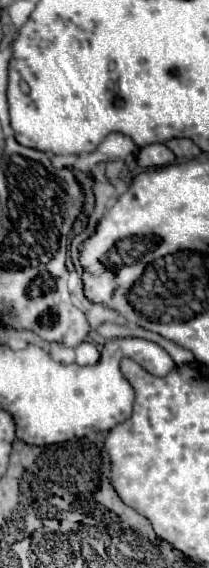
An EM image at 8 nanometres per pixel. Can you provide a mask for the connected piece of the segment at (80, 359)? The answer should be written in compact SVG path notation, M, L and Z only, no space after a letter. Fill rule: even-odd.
M83 342L81 346L75 348L75 354L77 354L77 364L97 364L99 360L99 348L91 342Z

